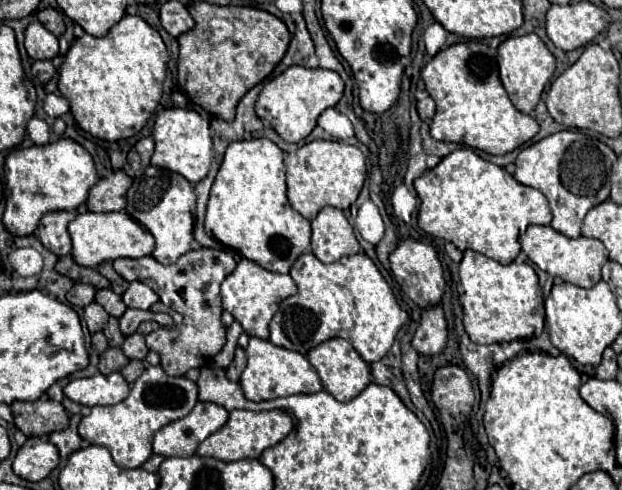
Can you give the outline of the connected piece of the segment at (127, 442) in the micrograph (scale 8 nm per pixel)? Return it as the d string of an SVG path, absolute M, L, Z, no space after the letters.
M149 366L133 384L127 400L119 402L119 404L113 404L113 406L93 406L91 408L91 414L89 416L83 416L83 420L79 422L79 436L83 440L87 440L89 444L105 446L115 464L119 468L139 468L151 454L153 454L153 434L155 430L163 428L165 424L173 422L173 420L179 420L183 416L187 416L193 406L197 404L197 386L195 382L179 376L179 378L173 378L173 376L167 376L161 366Z

